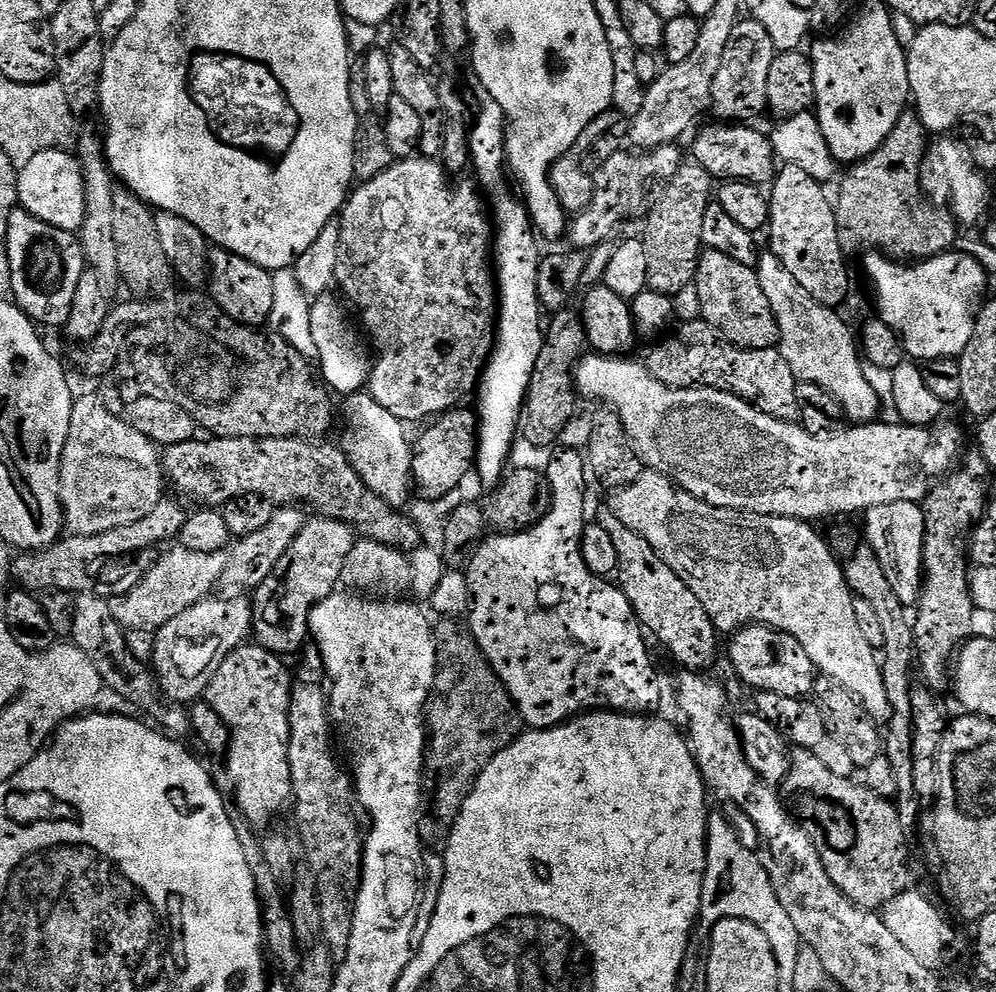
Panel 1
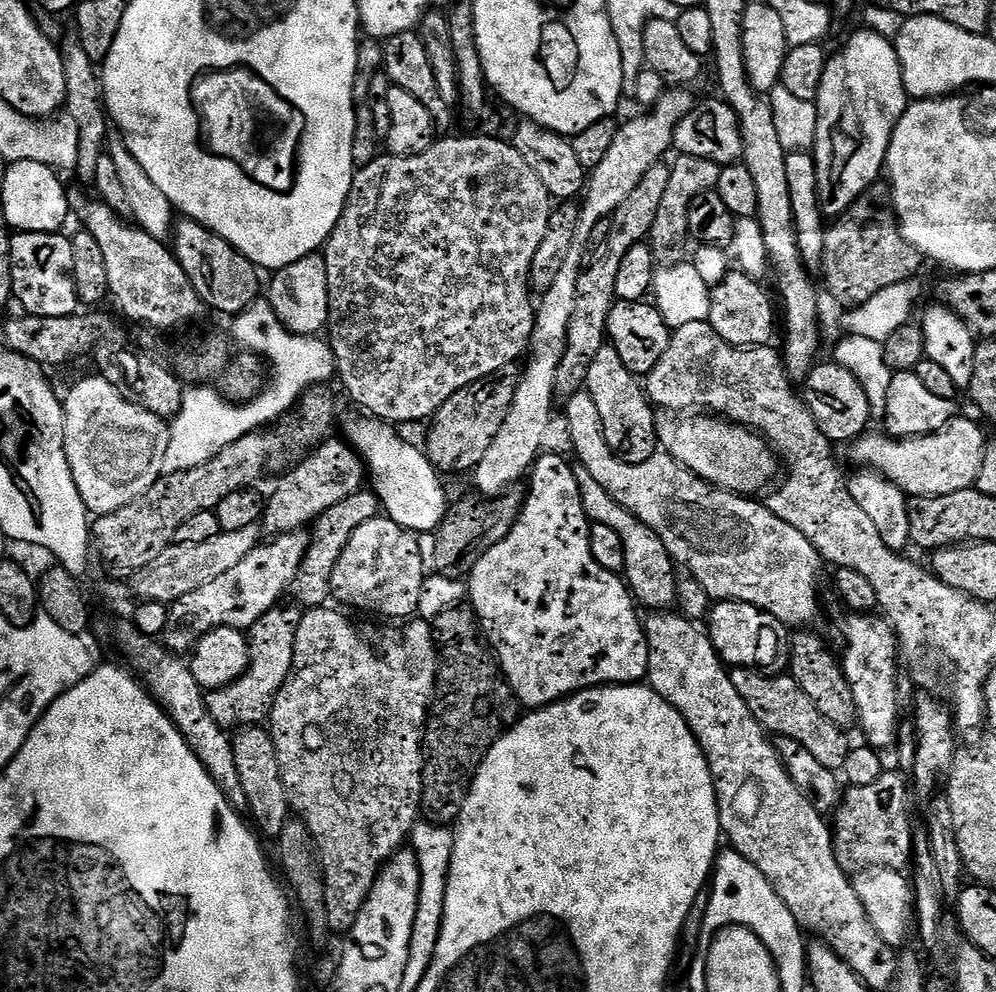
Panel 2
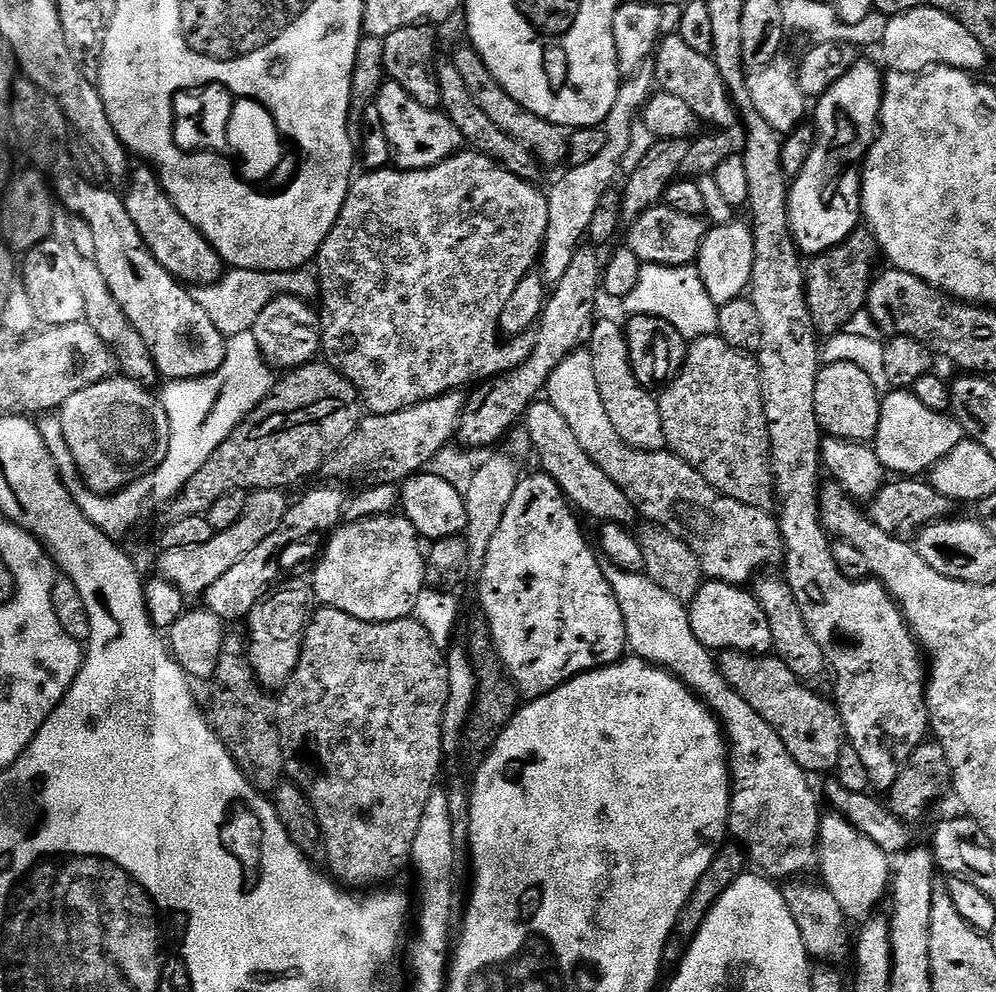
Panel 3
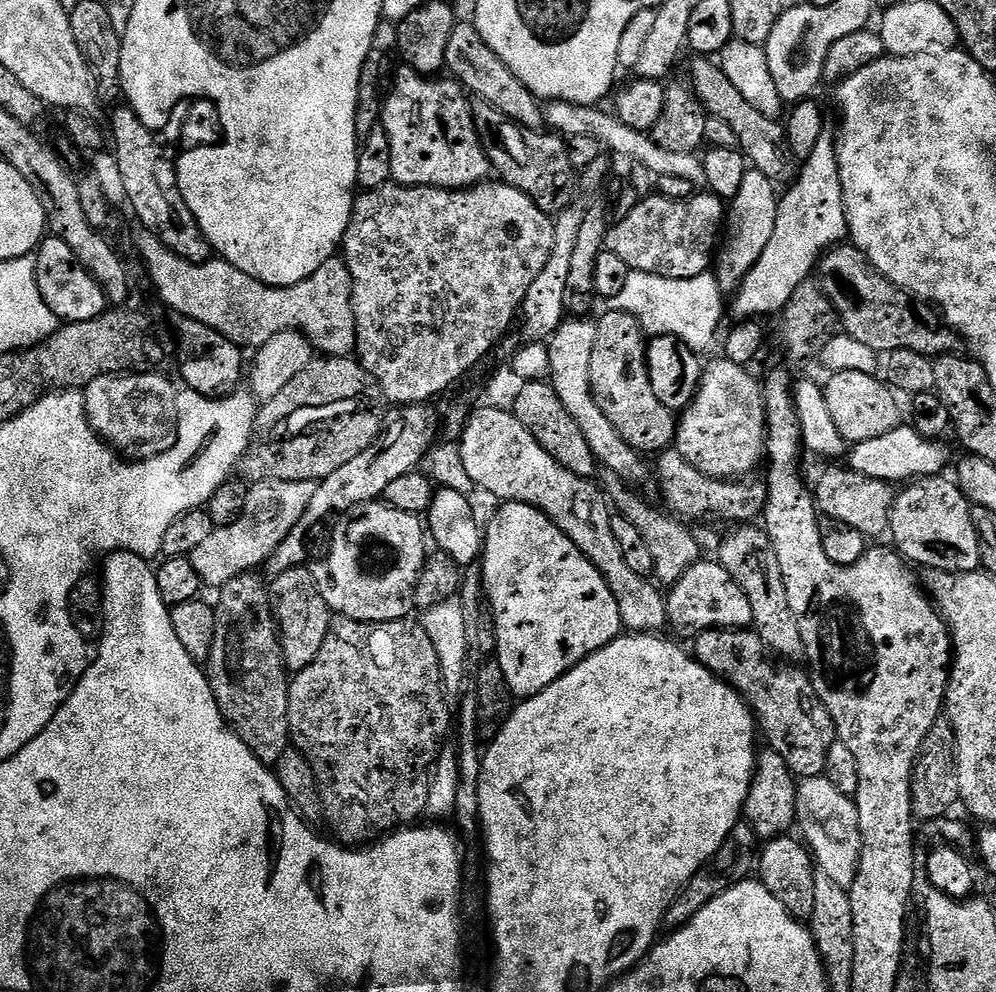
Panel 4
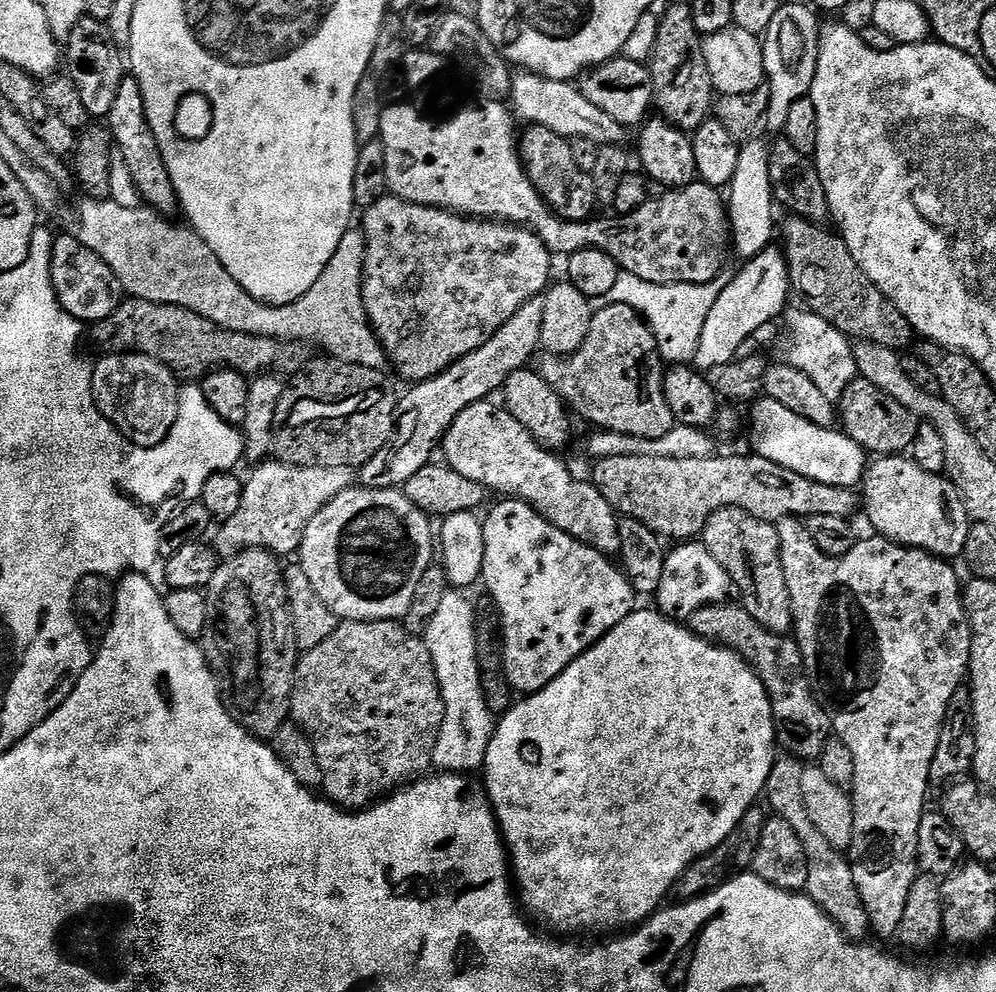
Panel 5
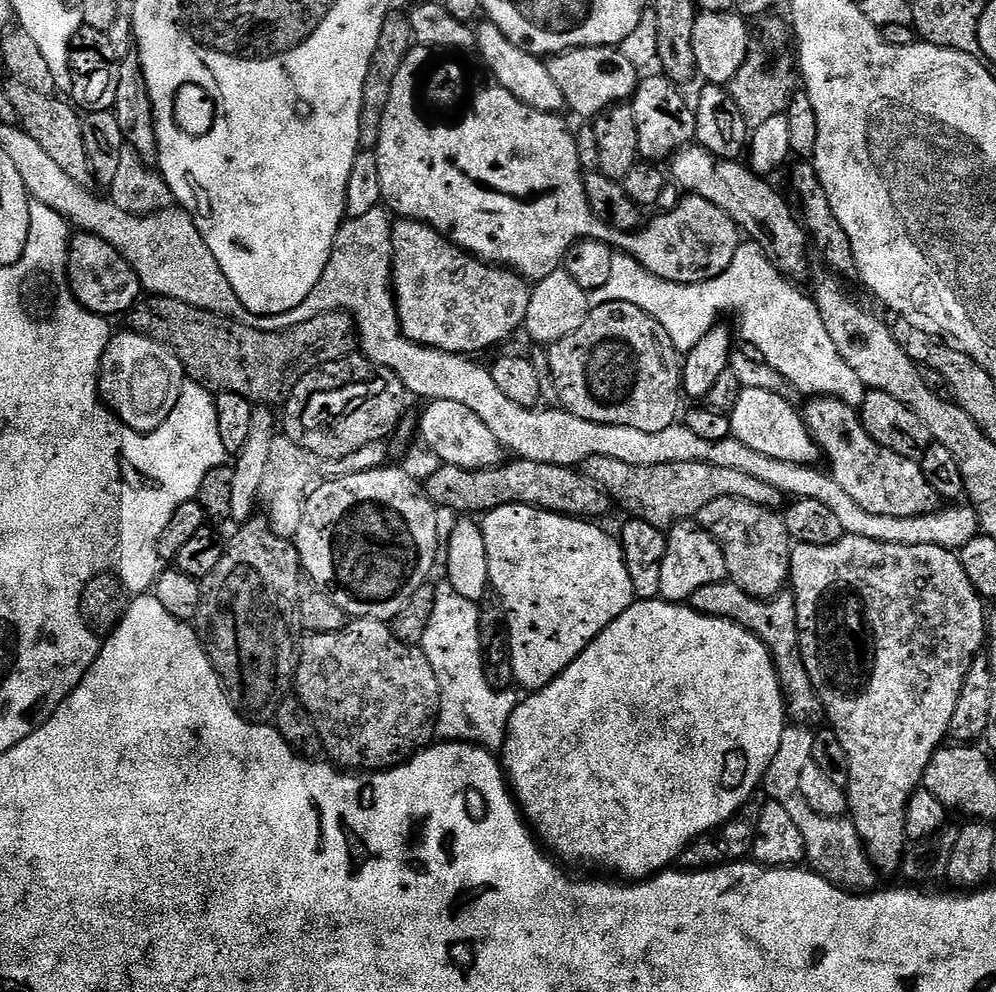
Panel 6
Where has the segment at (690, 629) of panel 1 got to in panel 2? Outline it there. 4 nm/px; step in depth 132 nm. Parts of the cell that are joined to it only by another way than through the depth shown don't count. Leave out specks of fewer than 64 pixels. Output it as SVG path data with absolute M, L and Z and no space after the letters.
M577 467L576 478L578 490L582 494L582 506L589 521L592 524L610 526L610 530L615 530L622 537L622 546L626 550L626 566L622 576L629 592L643 607L645 604L648 610L671 609L677 603L678 565L666 550L666 546L662 546L662 538L658 538L658 534L654 534L654 530L646 526L646 522L634 518L634 514L630 514L626 506L618 506L618 502L614 502L614 498L606 494L606 489L597 480L590 478L586 469Z

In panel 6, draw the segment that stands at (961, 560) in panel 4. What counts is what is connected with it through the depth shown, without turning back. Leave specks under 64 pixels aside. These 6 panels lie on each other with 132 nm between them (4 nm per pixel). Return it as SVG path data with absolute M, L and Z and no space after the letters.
M818 396L807 403L802 408L804 425L823 459L828 459L827 471L862 510L870 514L890 514L894 518L924 516L933 511L935 504L932 503L937 503L938 497L930 482L926 482L926 474L922 474L919 463L894 454L894 450L886 450L886 446L878 446L878 442L866 434L857 409L832 396Z

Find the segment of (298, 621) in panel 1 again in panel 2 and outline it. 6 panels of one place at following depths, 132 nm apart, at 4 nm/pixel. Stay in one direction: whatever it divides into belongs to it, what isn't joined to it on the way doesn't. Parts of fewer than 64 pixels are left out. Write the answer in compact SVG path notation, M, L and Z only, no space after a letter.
M361 490L353 494L349 500L338 502L338 506L330 506L326 514L322 514L316 519L314 527L311 529L312 545L308 547L308 554L304 557L300 573L296 576L296 581L292 583L291 595L296 595L295 603L304 604L305 609L319 608L329 603L332 596L332 575L334 566L338 566L338 558L342 558L342 550L350 542L354 530L358 526L363 526L365 522L377 519L381 515L382 509L380 499L371 490Z

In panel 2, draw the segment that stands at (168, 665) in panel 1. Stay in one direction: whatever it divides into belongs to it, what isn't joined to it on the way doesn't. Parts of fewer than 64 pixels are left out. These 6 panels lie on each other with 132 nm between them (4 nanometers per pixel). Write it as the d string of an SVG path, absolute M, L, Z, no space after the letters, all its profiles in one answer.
M307 531L288 532L275 537L273 544L261 543L238 566L234 566L222 578L214 578L202 590L186 594L178 603L171 605L170 624L164 631L163 643L177 654L188 654L195 649L196 643L208 632L216 628L238 628L247 630L262 618L270 609L277 607L280 600L291 589L312 537Z

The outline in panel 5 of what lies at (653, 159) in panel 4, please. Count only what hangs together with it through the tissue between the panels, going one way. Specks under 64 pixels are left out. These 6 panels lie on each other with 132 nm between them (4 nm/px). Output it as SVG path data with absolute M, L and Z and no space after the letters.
M517 71L512 78L510 104L515 115L528 124L546 126L546 130L554 130L554 134L565 136L568 140L579 142L589 140L592 146L601 144L625 143L629 129L618 123L606 110L598 110L582 93L575 83L566 80L548 80L533 72Z

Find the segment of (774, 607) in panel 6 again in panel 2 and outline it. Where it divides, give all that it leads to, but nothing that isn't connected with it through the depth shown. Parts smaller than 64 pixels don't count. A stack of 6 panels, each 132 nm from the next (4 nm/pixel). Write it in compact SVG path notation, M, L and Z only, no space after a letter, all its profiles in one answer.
M732 668L731 673L734 690L742 694L742 702L750 706L750 714L754 714L765 732L776 738L794 738L794 742L806 746L806 750L810 750L810 754L814 754L814 758L818 758L822 766L833 770L843 769L850 751L850 743L844 737L847 736L845 729L830 722L814 706L814 702L810 702L810 698L802 694L802 686L798 686L798 682L791 675L769 674L767 671L751 668Z

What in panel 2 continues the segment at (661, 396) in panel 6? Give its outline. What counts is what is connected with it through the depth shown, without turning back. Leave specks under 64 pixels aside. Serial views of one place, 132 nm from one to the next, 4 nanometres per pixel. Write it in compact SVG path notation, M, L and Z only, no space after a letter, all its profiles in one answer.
M610 346L598 350L594 362L590 362L590 374L586 374L584 388L590 394L590 398L594 398L594 406L598 406L598 418L602 418L606 442L619 460L641 464L651 456L657 455L657 409L648 399L641 381L630 370L626 370L626 362L622 362L618 350Z

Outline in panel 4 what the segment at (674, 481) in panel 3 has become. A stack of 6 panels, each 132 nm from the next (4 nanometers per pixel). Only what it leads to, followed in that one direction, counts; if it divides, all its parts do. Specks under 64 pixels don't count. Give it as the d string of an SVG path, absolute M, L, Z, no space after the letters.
M588 318L565 319L551 340L547 341L550 383L558 394L562 406L566 406L570 418L578 422L578 430L582 430L582 438L586 438L597 461L614 470L614 473L620 475L629 485L636 486L647 472L649 475L650 468L649 465L648 468L644 465L645 457L631 448L622 438L622 434L618 434L618 430L614 430L610 418L602 414L594 398L590 386L590 358L596 341L596 324L590 321Z

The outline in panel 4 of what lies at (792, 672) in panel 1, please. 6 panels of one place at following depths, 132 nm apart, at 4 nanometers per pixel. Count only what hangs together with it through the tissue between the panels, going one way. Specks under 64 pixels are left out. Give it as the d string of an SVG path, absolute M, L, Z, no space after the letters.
M701 559L690 566L676 584L666 592L668 601L668 624L677 632L675 635L695 638L707 628L748 628L752 624L750 598L730 578L728 571L715 559Z

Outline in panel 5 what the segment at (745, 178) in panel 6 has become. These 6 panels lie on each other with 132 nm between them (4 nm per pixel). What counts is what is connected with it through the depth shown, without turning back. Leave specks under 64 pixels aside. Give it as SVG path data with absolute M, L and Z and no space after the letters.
M789 215L787 219L782 248L786 253L788 278L791 287L808 299L807 307L853 341L899 349L900 336L910 332L908 320L860 268L844 237L798 216Z

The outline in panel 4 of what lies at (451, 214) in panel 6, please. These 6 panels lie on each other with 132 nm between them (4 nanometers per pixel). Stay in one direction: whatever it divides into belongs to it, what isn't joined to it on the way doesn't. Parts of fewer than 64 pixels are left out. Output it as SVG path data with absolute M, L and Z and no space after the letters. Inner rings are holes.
M400 66L396 72L396 85L393 86L392 92L396 96L404 96L405 104L400 104L396 108L396 104L392 100L385 99L382 104L382 131L384 135L390 138L390 170L392 171L392 180L398 184L404 184L408 188L451 188L459 190L462 188L470 188L473 184L482 184L489 179L490 165L482 142L476 133L474 126L474 118L472 117L472 100L469 93L466 91L463 84L455 79L447 78L448 80L440 80L444 78L429 78L420 75L410 67ZM659 194L640 198L634 210L626 218L609 227L604 246L610 254L618 254L634 272L653 272L662 278L698 278L713 267L718 245L722 240L722 229L726 224L726 204L719 196L693 194L686 200L672 200Z

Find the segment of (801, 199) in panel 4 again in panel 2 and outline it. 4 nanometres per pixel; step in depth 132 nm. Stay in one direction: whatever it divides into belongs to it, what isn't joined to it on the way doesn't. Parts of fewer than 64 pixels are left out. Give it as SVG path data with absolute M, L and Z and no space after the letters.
M863 30L864 32L856 32L844 44L841 52L836 52L827 57L824 65L824 73L822 74L822 82L820 89L816 95L816 109L818 110L818 134L816 135L816 147L814 155L816 157L816 169L818 170L818 202L820 203L820 211L825 217L838 218L844 211L853 204L864 192L873 187L877 183L876 180L881 179L882 173L886 168L888 158L888 147L890 146L890 138L894 134L894 130L898 126L898 122L902 118L902 114L908 109L910 97L908 91L904 88L904 79L902 78L902 70L900 69L900 59L896 54L896 45L893 41L880 36L871 30Z

